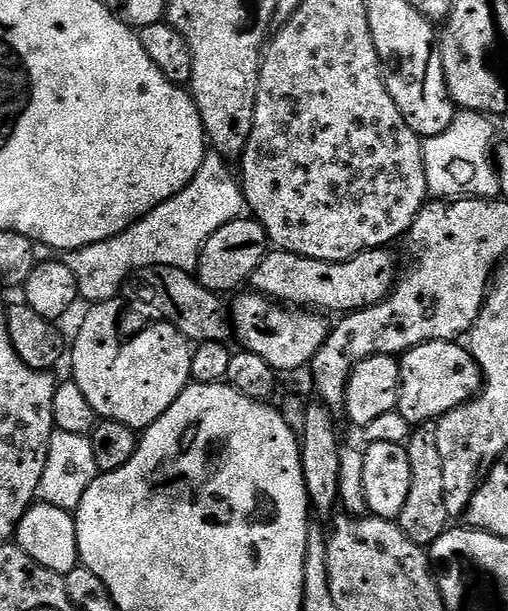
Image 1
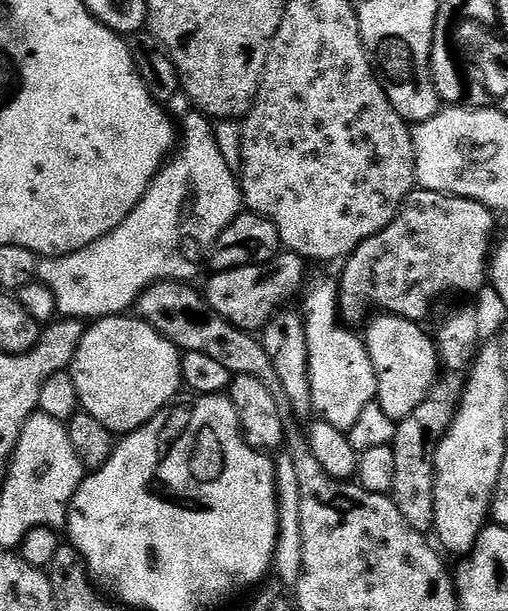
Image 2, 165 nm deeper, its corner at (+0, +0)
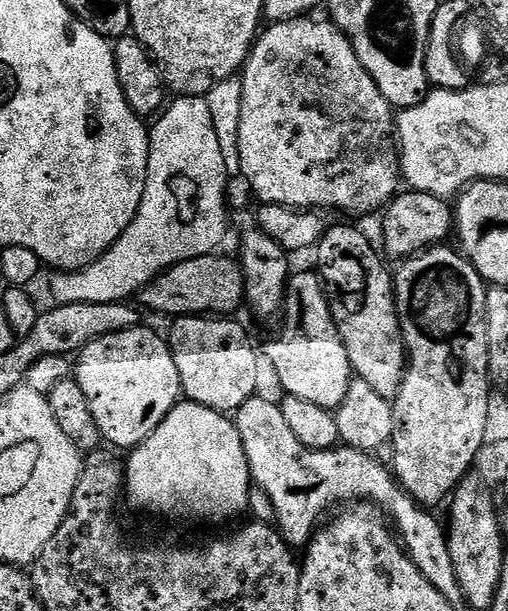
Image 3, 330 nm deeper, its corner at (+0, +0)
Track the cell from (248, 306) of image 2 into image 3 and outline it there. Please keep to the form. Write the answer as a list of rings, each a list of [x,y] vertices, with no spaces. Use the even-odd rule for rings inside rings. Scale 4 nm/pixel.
[[[213,254],[202,258],[190,258],[186,262],[178,262],[174,267],[168,268],[158,278],[154,278],[146,287],[138,293],[139,307],[149,308],[152,312],[161,312],[167,318],[178,316],[218,316],[221,318],[231,317],[240,308],[240,303],[245,303],[244,275],[240,273],[239,263],[228,256]]]

